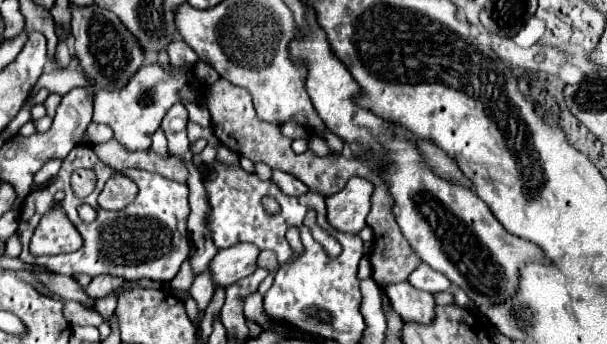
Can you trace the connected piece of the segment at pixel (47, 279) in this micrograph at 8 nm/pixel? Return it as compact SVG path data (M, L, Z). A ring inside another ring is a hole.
M34 273L34 275L44 287L48 287L60 299L66 299L66 301L74 299L74 301L80 301L84 305L88 305L90 301L94 303L94 299L88 297L88 293L78 285L78 281L74 277L64 277L58 273Z

